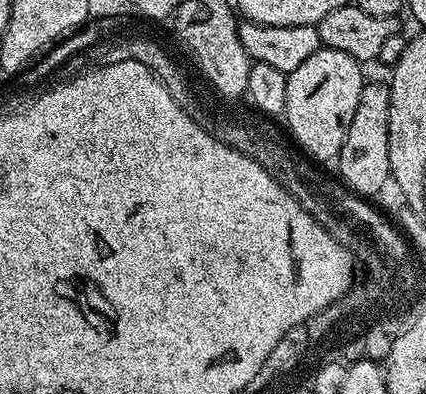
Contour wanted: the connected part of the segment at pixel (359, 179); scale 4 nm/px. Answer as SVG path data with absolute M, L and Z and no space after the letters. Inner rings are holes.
M367 81L360 92L360 101L356 104L356 113L352 124L348 124L348 136L340 148L336 165L342 175L341 181L355 194L370 200L391 181L388 164L388 108L390 107L390 88L385 81Z

